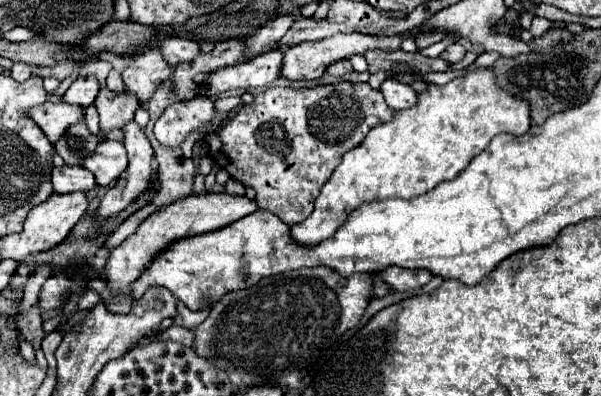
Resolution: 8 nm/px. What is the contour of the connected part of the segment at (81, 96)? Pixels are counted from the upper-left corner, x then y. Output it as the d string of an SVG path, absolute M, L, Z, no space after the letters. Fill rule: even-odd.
M79 76L71 88L65 92L65 96L61 98L67 104L77 104L77 106L91 106L95 102L99 94L99 82L95 76Z

